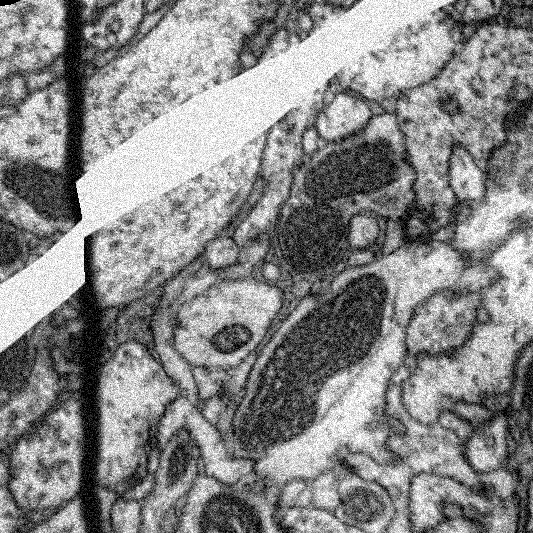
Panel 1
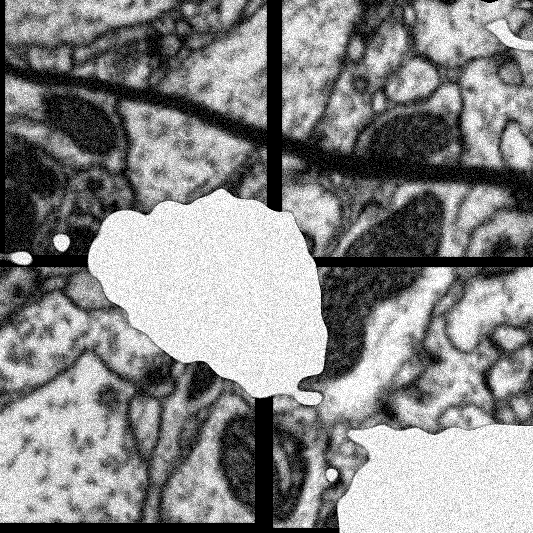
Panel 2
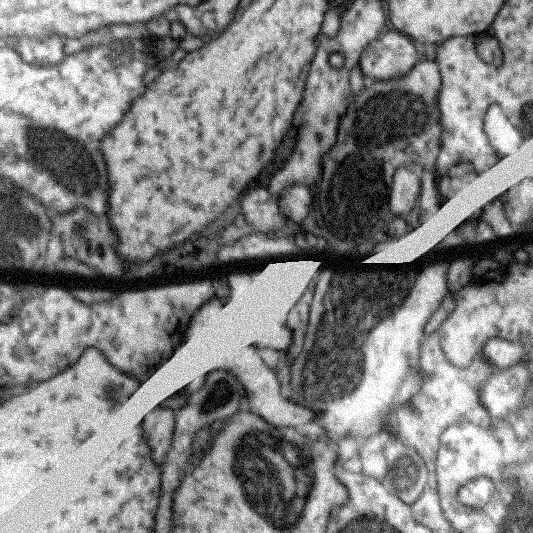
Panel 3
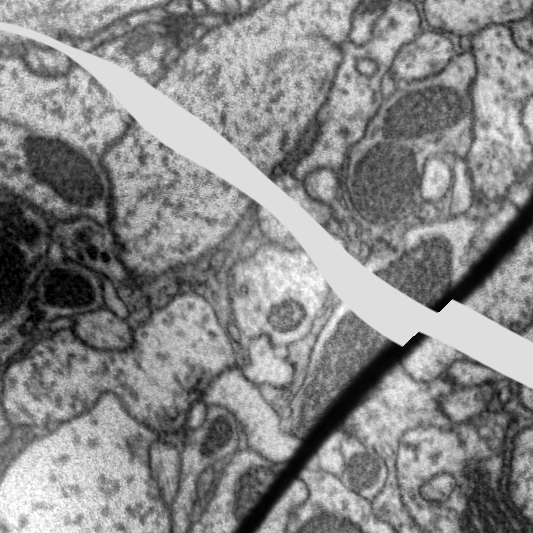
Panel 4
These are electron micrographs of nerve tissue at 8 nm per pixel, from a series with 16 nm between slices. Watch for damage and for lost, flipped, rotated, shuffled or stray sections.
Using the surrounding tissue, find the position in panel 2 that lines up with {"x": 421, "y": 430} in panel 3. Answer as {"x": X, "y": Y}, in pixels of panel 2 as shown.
{"x": 420, "y": 411}

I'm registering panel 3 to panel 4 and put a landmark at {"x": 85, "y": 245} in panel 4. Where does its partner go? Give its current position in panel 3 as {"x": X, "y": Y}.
{"x": 81, "y": 238}

